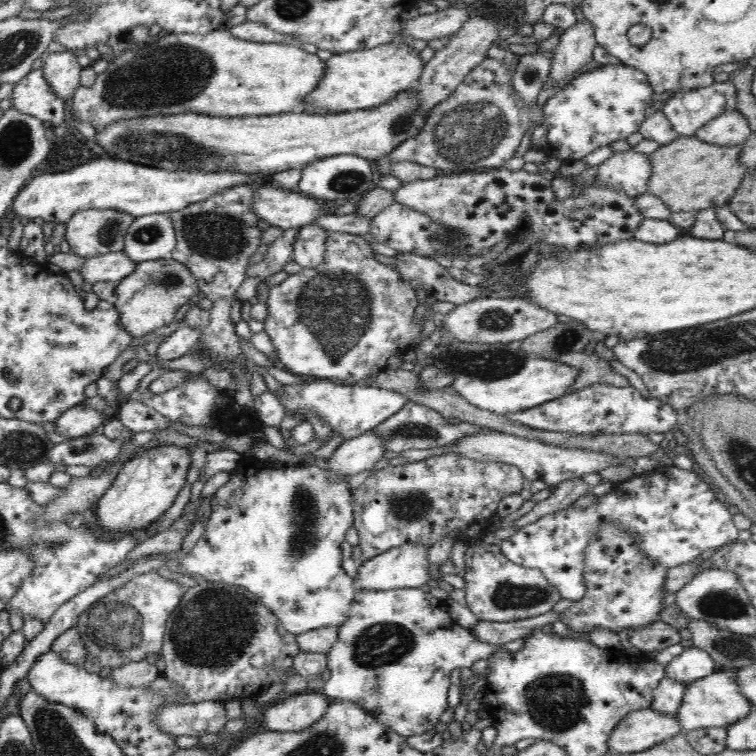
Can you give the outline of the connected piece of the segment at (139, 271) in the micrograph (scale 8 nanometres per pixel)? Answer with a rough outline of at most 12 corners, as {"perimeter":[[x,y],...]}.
{"perimeter":[[171,258],[138,263],[112,303],[138,338],[174,322],[198,292]]}

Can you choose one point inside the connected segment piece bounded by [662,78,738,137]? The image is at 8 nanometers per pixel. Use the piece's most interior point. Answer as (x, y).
(687, 112)

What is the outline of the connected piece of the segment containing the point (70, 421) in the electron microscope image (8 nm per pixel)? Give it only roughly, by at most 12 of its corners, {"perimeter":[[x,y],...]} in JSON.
{"perimeter":[[80,403],[58,416],[55,430],[66,438],[99,432],[102,412]]}

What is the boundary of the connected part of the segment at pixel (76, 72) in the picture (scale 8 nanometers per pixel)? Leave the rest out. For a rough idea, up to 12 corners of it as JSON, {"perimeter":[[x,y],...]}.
{"perimeter":[[72,51],[47,53],[42,72],[60,98],[81,85],[82,66]]}

